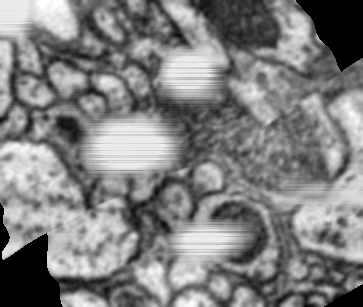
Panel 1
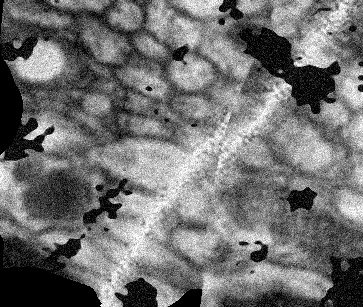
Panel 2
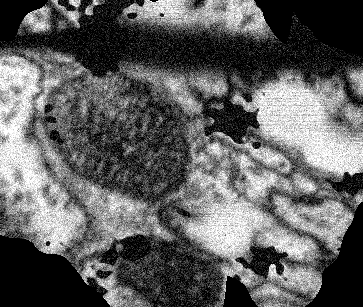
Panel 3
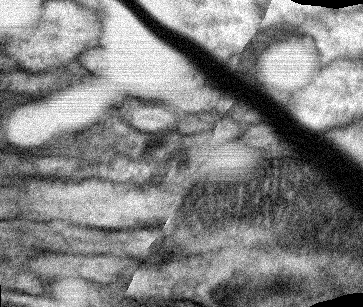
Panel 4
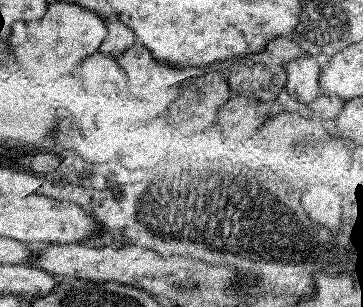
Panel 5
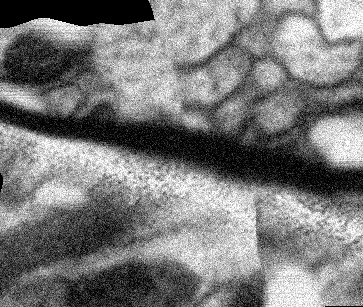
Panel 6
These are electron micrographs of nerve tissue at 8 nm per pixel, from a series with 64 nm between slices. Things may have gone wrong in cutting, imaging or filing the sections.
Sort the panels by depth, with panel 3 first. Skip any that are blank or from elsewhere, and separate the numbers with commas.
3, 1, 5, 4, 6, 2

